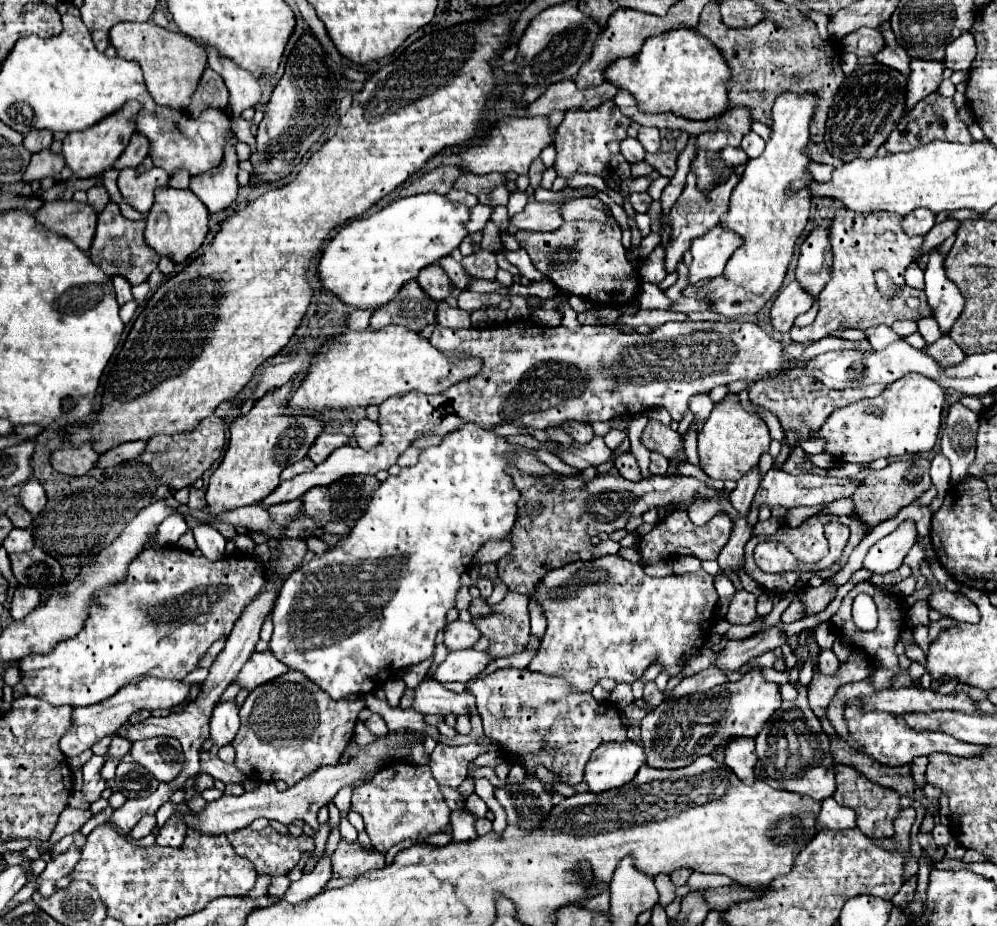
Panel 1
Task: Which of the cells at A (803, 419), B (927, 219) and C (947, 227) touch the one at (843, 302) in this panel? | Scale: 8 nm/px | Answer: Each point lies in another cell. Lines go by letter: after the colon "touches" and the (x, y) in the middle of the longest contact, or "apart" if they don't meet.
A: apart
B: touches (906, 233)
C: touches (921, 246)

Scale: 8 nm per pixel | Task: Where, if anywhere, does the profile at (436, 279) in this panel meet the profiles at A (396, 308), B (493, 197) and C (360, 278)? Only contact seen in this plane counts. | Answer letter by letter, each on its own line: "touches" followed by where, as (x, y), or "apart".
A: touches (425, 291)
B: apart
C: touches (424, 267)

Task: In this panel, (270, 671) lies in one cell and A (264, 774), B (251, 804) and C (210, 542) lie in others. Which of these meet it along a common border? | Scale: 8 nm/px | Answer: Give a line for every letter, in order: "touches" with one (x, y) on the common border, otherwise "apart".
A: touches (270, 681)
B: apart
C: apart

